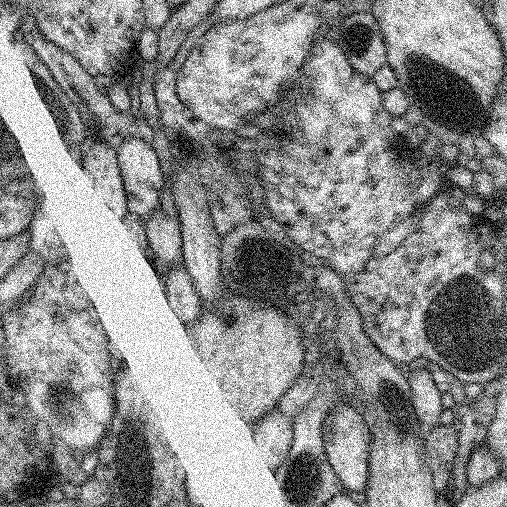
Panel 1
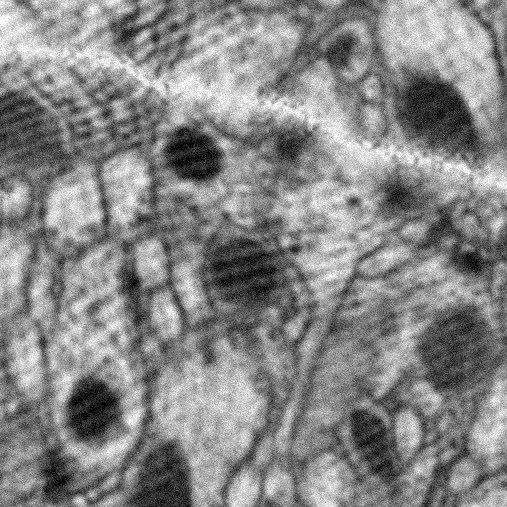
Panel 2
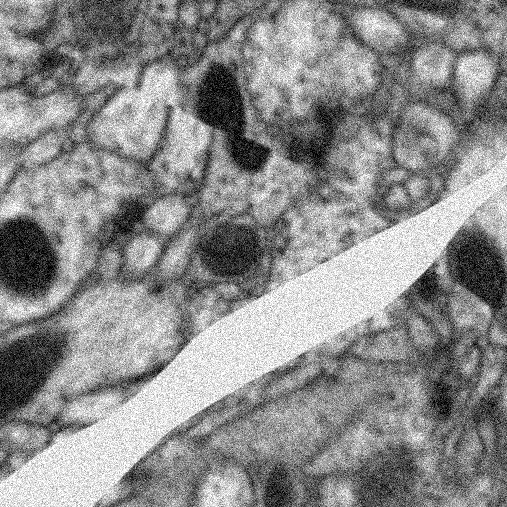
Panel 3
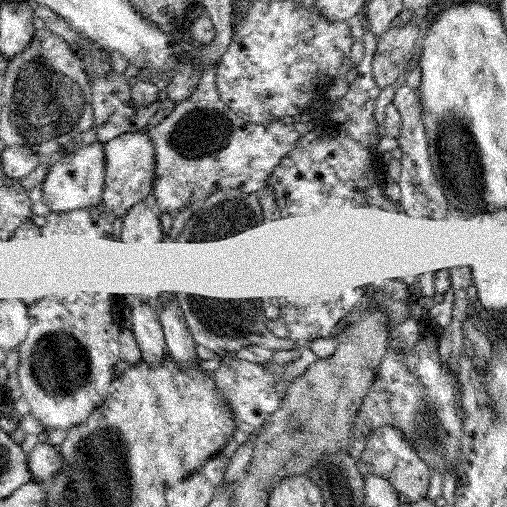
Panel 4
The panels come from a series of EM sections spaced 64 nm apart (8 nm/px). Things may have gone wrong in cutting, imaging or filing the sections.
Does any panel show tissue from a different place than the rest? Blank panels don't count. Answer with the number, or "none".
none

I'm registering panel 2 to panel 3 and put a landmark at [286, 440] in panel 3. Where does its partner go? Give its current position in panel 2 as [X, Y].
[345, 389]

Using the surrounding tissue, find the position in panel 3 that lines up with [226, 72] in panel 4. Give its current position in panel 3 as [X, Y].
[253, 37]

